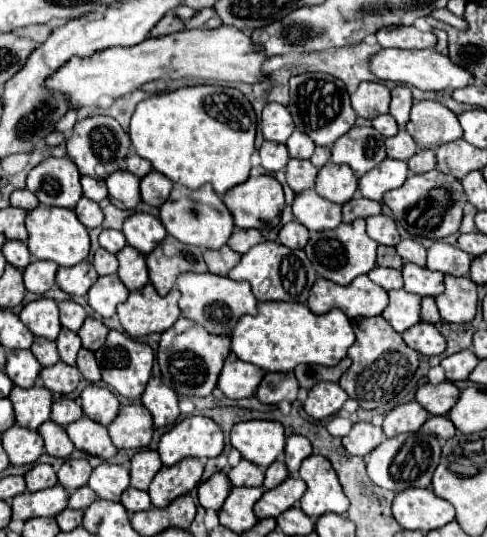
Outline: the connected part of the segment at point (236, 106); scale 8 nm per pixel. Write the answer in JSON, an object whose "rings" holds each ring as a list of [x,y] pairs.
{"rings":[[[201,85],[151,95],[141,101],[131,117],[129,137],[137,155],[147,159],[155,171],[173,183],[181,183],[189,189],[211,183],[215,193],[223,197],[229,189],[249,179],[255,129],[255,111],[241,91]]]}

